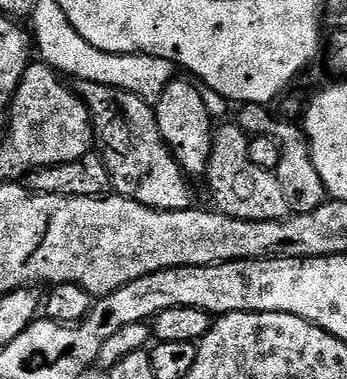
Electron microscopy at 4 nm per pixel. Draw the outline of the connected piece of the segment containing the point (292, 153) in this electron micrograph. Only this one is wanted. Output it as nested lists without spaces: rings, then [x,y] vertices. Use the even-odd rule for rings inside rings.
[[[244,104],[237,117],[237,123],[252,138],[271,137],[279,145],[280,163],[273,170],[277,183],[281,183],[281,192],[285,194],[285,203],[292,214],[317,211],[329,199],[329,194],[321,175],[317,173],[317,167],[313,165],[311,146],[307,143],[307,134],[298,124],[291,121],[282,121],[270,113],[266,104]]]

